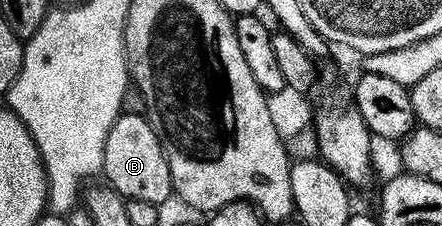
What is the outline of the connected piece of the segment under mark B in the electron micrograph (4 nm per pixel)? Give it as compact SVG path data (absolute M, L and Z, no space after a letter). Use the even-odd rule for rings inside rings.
M122 113L111 125L103 149L103 175L109 186L125 199L149 201L164 205L174 194L171 169L163 153L163 145L144 114Z

